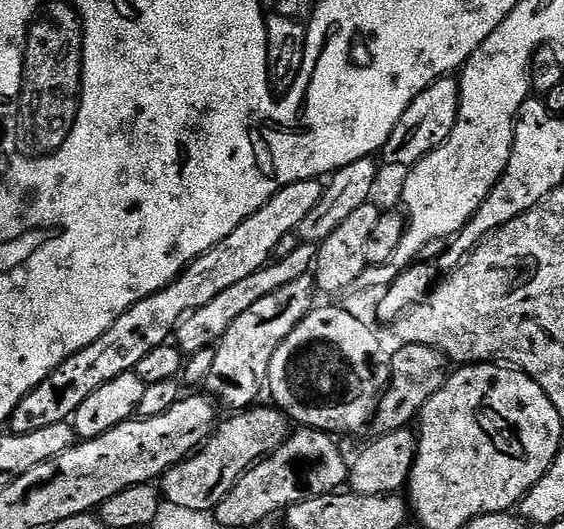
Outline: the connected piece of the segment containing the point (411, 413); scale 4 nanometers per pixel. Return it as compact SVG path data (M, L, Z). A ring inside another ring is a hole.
M407 343L388 359L388 382L379 398L378 409L374 412L372 427L378 435L409 428L421 415L424 405L446 383L448 360L428 345Z

